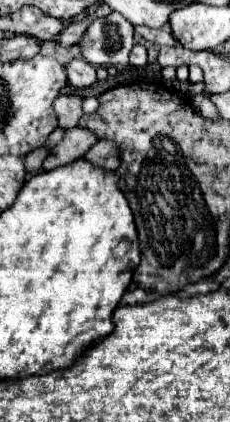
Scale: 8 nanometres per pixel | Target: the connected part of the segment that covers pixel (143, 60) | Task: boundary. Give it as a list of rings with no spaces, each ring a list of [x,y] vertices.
[[[135,44],[131,54],[129,54],[129,62],[133,66],[145,66],[147,64],[147,50],[143,44]]]

